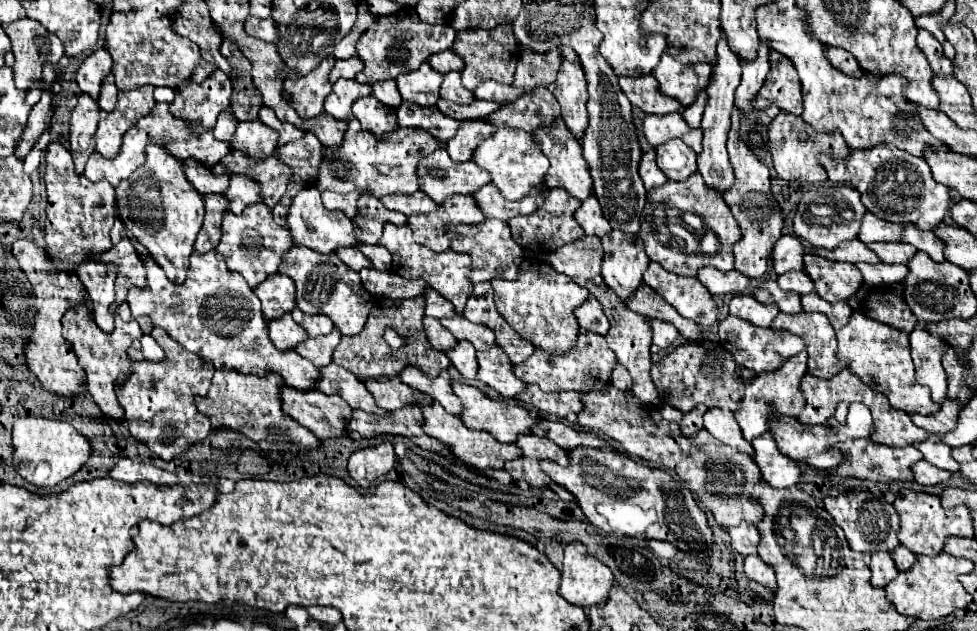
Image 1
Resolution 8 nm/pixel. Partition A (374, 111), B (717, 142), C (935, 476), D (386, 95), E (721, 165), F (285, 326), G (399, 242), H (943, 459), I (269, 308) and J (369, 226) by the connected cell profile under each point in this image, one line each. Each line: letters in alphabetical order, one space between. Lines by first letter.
A
B E
C
D
F
G
H
I
J

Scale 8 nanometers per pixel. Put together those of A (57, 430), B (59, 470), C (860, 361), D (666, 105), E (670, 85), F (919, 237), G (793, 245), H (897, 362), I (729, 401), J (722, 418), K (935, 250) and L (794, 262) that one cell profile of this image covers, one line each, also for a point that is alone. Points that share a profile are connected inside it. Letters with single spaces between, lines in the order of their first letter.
A B
C H
D
E
F K
G L
I
J

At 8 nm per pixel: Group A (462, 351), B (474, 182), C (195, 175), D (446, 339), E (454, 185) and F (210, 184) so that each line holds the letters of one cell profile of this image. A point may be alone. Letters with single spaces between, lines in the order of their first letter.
A
B E
C F
D

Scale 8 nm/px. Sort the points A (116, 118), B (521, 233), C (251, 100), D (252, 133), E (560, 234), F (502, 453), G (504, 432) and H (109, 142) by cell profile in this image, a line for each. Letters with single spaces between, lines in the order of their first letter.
A H
B E
C
D
F
G

